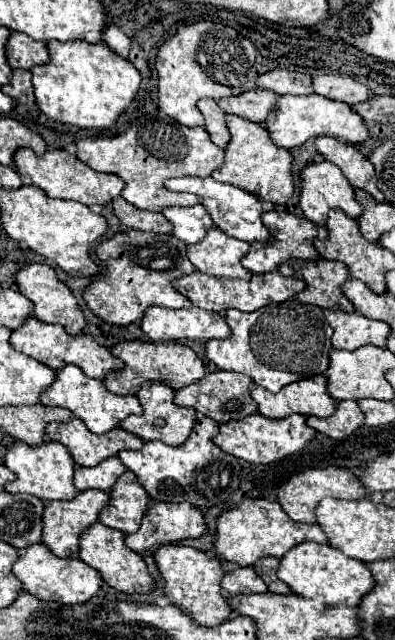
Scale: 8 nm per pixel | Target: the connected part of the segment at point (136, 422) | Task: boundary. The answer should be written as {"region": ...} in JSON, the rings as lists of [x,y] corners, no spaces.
{"region":[[[143,383],[141,389],[137,391],[137,399],[143,407],[143,415],[139,415],[139,417],[129,415],[125,421],[119,423],[121,429],[141,437],[143,441],[157,439],[167,445],[181,445],[189,437],[197,415],[191,407],[179,407],[173,403],[173,389],[171,387],[167,387],[165,383]]]}

